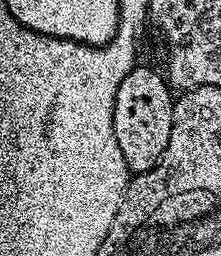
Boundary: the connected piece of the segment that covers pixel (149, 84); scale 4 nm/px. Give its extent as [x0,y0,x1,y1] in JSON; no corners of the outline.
[114,64,174,174]

